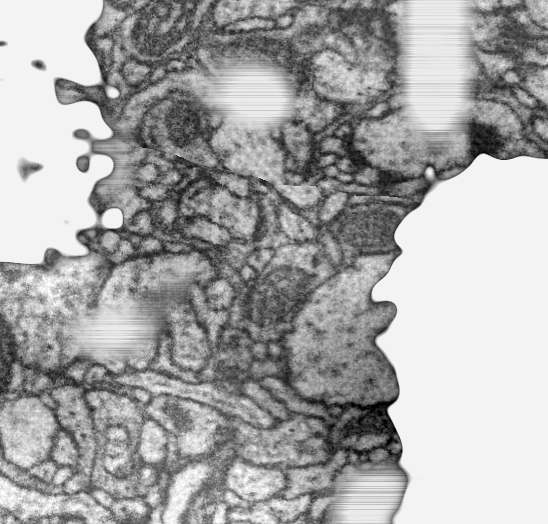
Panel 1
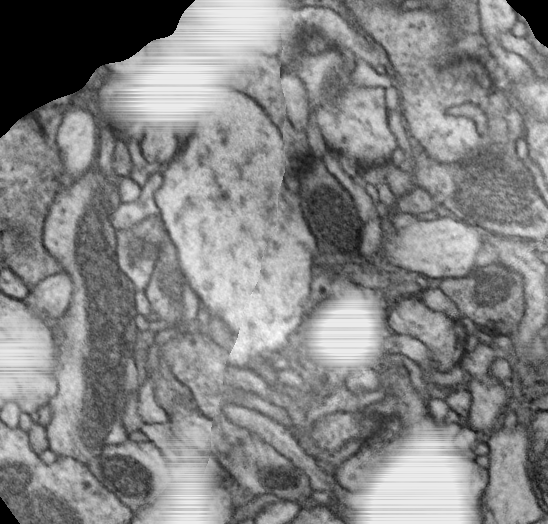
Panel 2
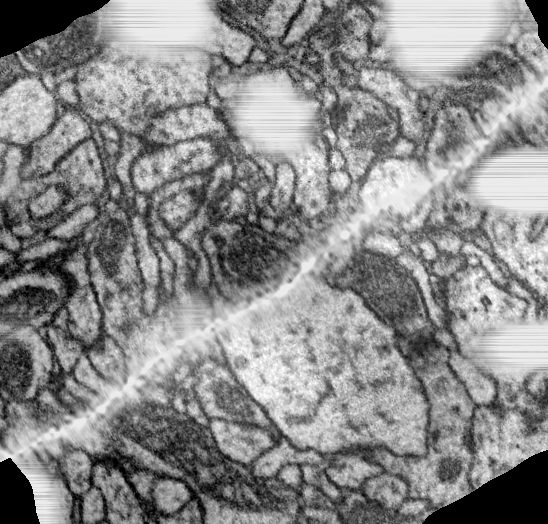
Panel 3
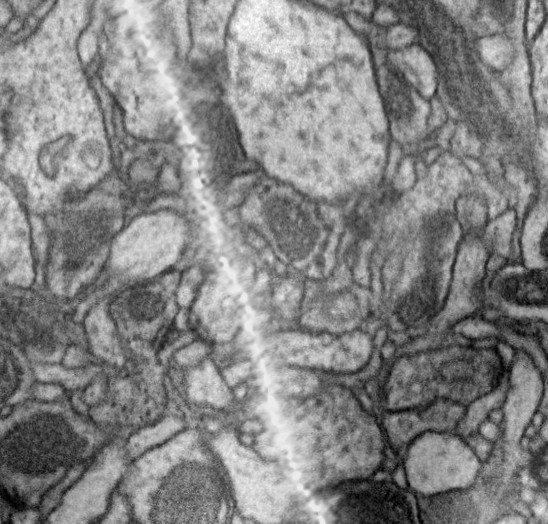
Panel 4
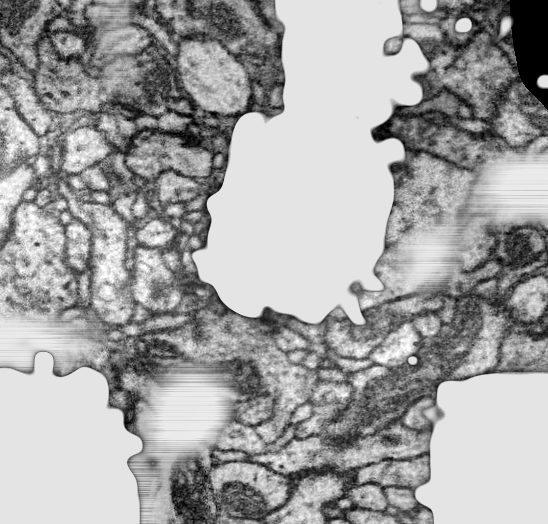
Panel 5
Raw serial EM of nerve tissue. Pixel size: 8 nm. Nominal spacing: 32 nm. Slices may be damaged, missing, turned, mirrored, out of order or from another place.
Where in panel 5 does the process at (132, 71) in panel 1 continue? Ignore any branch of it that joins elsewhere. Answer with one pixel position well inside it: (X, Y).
(98, 16)

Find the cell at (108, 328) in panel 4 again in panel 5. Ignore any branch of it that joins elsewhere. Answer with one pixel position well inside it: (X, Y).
(129, 40)

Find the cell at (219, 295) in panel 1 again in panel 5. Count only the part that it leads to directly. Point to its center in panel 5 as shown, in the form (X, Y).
(157, 233)

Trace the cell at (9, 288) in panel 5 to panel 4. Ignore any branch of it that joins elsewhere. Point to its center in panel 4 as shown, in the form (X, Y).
(328, 440)

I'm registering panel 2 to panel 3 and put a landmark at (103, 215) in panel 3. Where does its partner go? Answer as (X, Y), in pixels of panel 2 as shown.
(297, 494)

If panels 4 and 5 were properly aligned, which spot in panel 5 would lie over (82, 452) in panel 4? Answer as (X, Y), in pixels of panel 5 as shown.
(5, 33)

